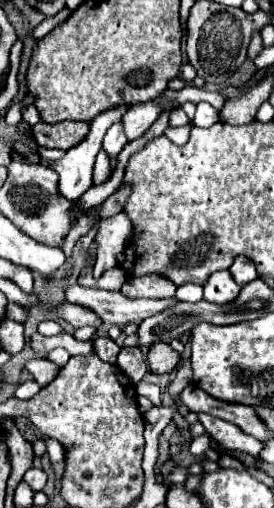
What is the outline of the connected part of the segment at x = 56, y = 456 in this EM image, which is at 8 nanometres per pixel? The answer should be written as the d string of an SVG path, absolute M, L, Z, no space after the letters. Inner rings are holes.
M41 437L41 439L47 443L47 455L49 455L49 459L51 459L53 465L65 461L65 453L63 453L59 441L55 441L55 439L47 439L47 437Z

